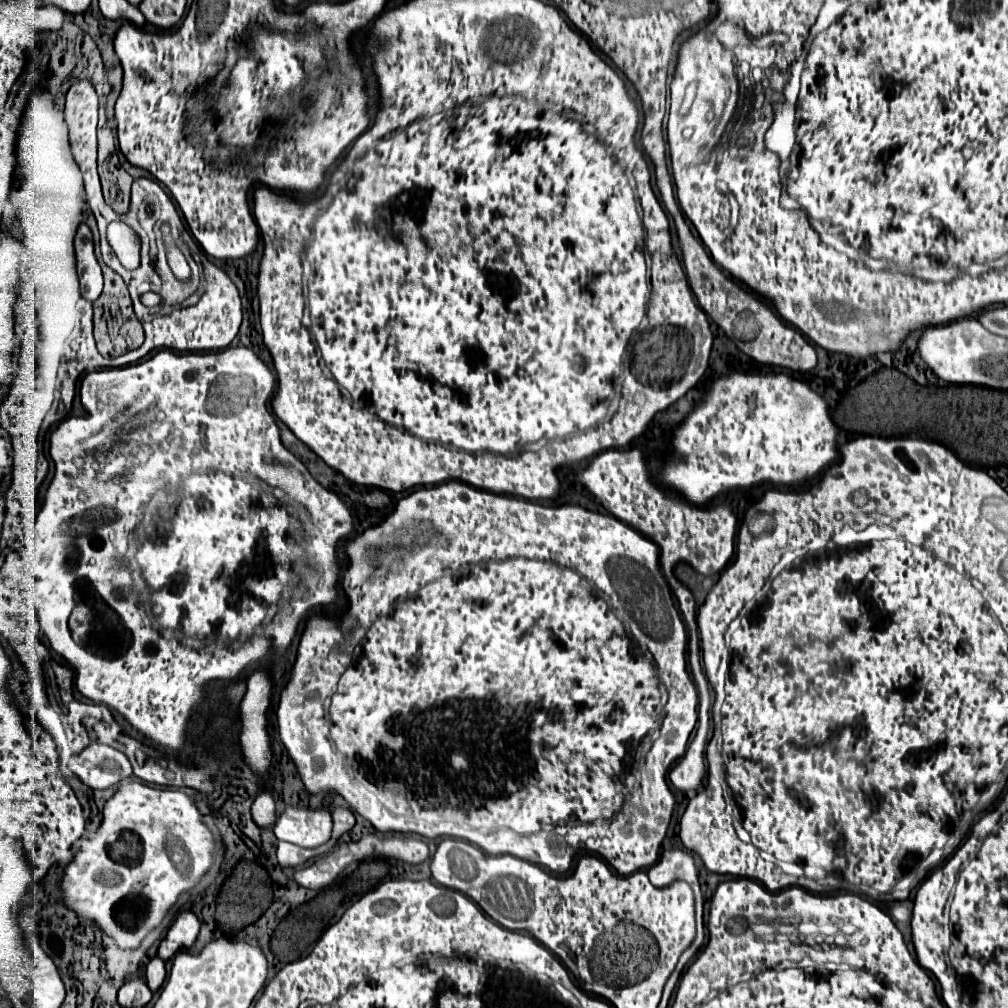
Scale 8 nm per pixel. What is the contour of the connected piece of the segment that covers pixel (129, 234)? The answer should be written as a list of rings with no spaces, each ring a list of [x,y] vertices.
[[[114,222],[108,226],[108,242],[116,252],[118,260],[126,268],[136,268],[138,262],[138,236],[122,222]]]

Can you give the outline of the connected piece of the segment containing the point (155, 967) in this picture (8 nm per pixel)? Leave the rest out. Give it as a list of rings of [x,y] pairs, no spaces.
[[[154,956],[148,966],[146,966],[146,982],[148,982],[148,988],[152,992],[156,992],[162,982],[164,982],[164,976],[166,976],[166,968],[164,968],[164,960],[160,960],[158,956]]]

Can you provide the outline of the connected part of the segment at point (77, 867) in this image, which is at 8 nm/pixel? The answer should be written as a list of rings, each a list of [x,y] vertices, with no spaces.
[[[122,780],[122,784],[118,784],[118,790],[116,794],[106,802],[104,806],[104,818],[102,818],[102,826],[98,828],[98,832],[86,840],[80,850],[74,854],[74,860],[66,866],[66,872],[64,872],[64,878],[62,878],[62,896],[64,896],[64,902],[68,908],[72,908],[78,916],[82,918],[88,918],[88,920],[94,920],[108,936],[112,936],[118,946],[122,948],[136,948],[142,938],[162,922],[164,914],[170,910],[170,906],[178,900],[178,896],[186,890],[190,890],[206,872],[208,868],[212,866],[212,856],[214,856],[214,840],[212,840],[212,832],[202,824],[200,820],[200,814],[198,814],[198,808],[194,806],[192,798],[180,790],[160,790],[160,788],[152,788],[152,786],[146,786],[142,782],[136,782],[136,780]]]

